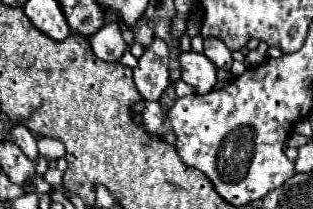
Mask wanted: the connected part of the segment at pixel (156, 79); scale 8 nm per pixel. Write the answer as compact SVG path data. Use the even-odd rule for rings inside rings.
M153 39L153 43L139 57L139 65L133 69L133 81L143 99L161 99L169 85L169 47L163 39Z

